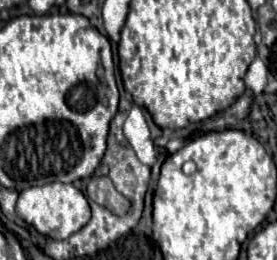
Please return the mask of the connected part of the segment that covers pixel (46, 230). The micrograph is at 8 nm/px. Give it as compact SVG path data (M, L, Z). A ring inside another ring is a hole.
M51 182L45 186L33 186L23 190L17 200L17 216L31 224L43 236L49 236L53 240L65 240L89 222L91 210L85 194L77 190L73 184Z

